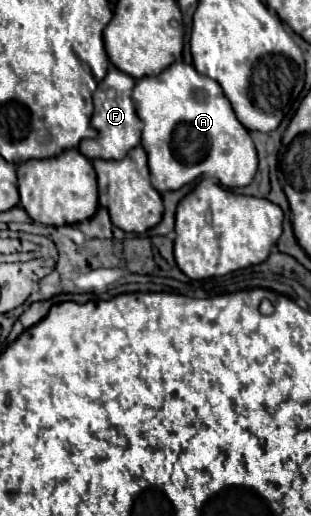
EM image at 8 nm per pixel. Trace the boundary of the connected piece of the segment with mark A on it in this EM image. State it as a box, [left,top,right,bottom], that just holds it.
[134,63,258,191]

